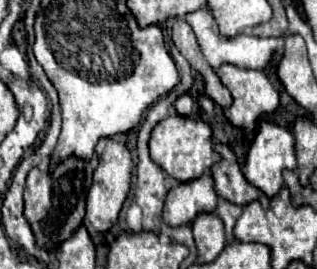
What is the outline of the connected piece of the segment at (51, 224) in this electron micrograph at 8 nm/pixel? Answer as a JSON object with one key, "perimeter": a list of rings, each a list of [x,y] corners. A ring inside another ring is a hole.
{"perimeter":[[[97,156],[91,160],[67,158],[53,172],[41,172],[33,168],[27,176],[23,202],[25,202],[25,218],[33,230],[35,242],[45,252],[55,252],[61,242],[71,238],[75,230],[81,226],[85,218],[85,198],[93,180],[93,172],[97,166]]]}

